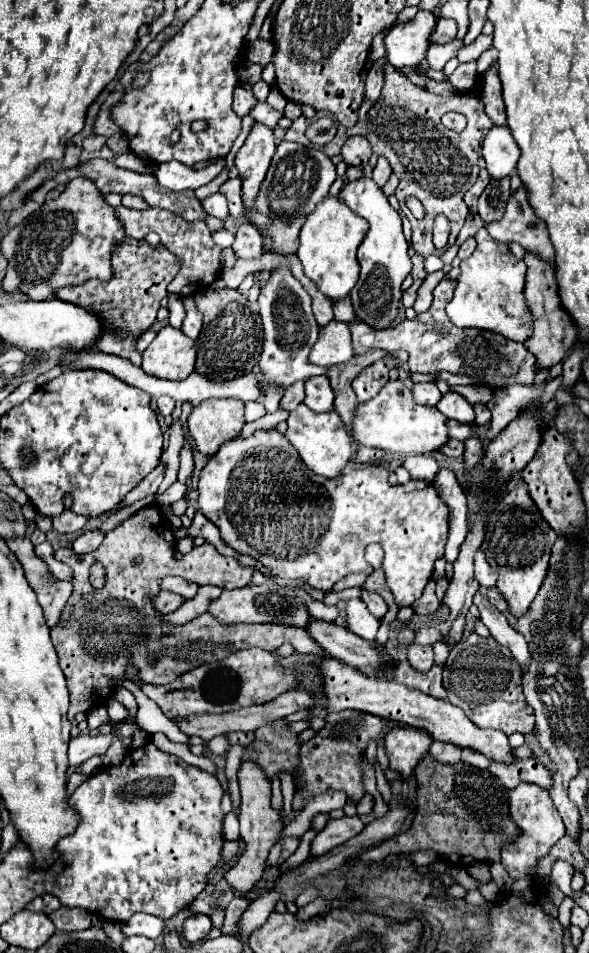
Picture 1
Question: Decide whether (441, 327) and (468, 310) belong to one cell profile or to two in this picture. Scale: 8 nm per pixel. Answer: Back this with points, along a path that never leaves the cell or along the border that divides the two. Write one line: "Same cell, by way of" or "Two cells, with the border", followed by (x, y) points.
Two cells, with the border (456, 281), (453, 299), (446, 307), (448, 319), (455, 326), (461, 328), (479, 328), (479, 330), (496, 332), (500, 335)

